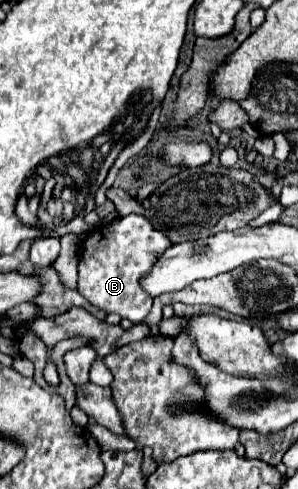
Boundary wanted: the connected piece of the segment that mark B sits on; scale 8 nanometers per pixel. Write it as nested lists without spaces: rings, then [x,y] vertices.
[[[129,214],[115,224],[95,228],[83,240],[83,260],[79,264],[77,286],[79,294],[107,314],[115,312],[121,318],[129,318],[133,324],[139,324],[149,314],[153,302],[153,298],[149,298],[149,294],[141,288],[141,278],[149,274],[153,262],[167,250],[167,246],[173,246],[173,242],[139,214]]]

